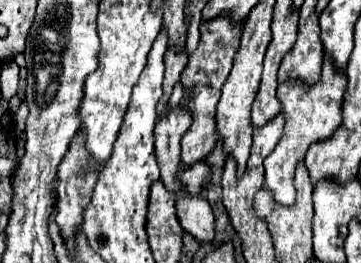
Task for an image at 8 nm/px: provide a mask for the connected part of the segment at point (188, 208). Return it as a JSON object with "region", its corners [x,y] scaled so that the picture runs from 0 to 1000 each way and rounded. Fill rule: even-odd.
{"region":[[[499,749],[488,772],[499,856],[515,886],[526,886],[548,924],[587,924],[598,871],[593,871],[593,817],[565,749]]]}

